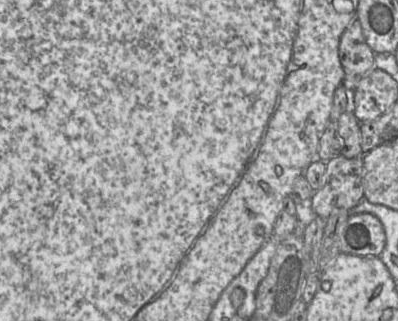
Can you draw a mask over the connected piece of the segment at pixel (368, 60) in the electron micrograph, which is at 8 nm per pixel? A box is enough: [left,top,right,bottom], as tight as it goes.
[339,20,375,91]

